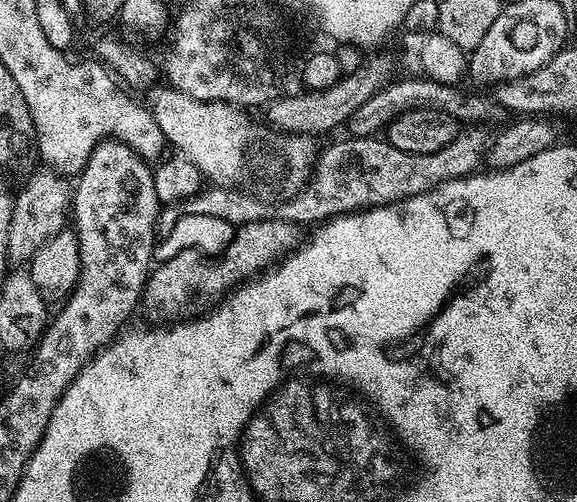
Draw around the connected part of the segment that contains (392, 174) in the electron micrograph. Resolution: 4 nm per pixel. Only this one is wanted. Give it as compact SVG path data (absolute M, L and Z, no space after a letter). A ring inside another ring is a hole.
M469 124L460 132L454 134L439 152L403 152L403 148L395 148L381 136L355 138L343 137L342 142L333 142L325 151L323 149L316 155L312 174L305 186L292 197L286 197L281 207L275 210L276 217L284 218L287 222L306 224L320 224L330 218L336 218L343 214L368 210L371 206L386 206L392 202L398 202L404 198L410 198L416 194L427 192L444 182L450 182L456 178L466 178L478 169L477 166L488 155L491 145L491 134L485 131L486 127L481 124Z

